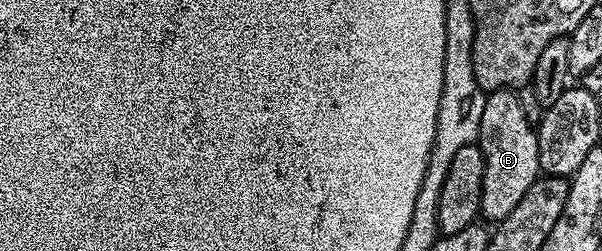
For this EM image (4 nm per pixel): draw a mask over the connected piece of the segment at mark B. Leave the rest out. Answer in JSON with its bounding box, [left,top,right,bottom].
[477,88,540,222]

